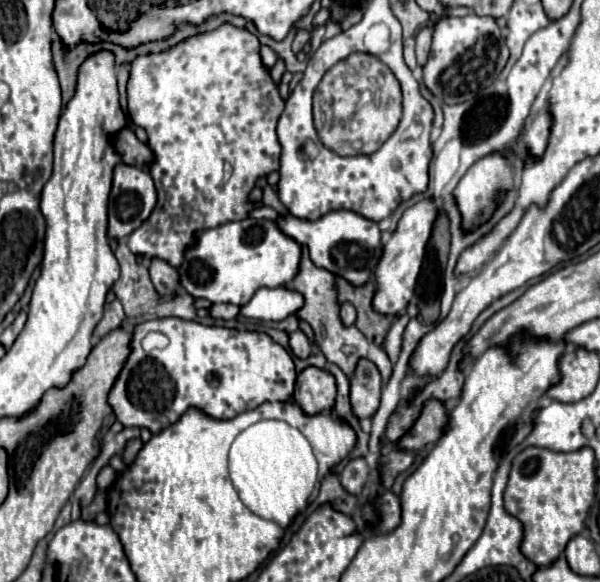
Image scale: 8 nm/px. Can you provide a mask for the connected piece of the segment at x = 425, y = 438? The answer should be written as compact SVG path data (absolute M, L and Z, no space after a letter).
M428 400L424 402L420 416L416 418L416 422L412 424L412 428L396 442L396 448L400 450L420 450L426 444L434 444L446 424L446 410L444 404L438 400Z

